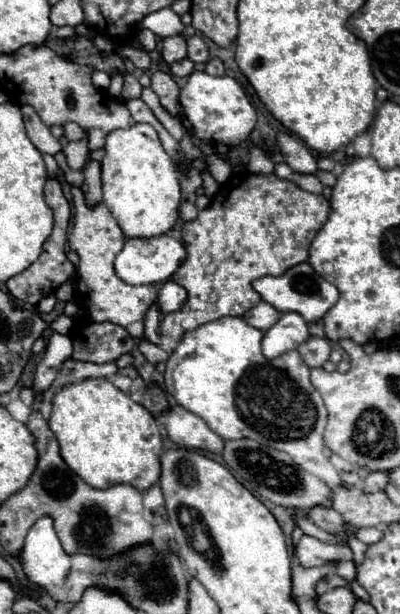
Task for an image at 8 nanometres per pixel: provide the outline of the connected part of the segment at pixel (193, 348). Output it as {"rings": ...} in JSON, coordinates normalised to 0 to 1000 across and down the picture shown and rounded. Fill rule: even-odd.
{"rings":[[[583,515],[463,541],[418,586],[413,635],[448,661],[503,678],[558,717],[643,717],[718,736],[743,759],[803,779],[823,795],[858,792],[848,769],[808,739],[818,664],[773,622],[773,596],[743,570],[668,586],[653,577],[653,554],[653,537]]]}

